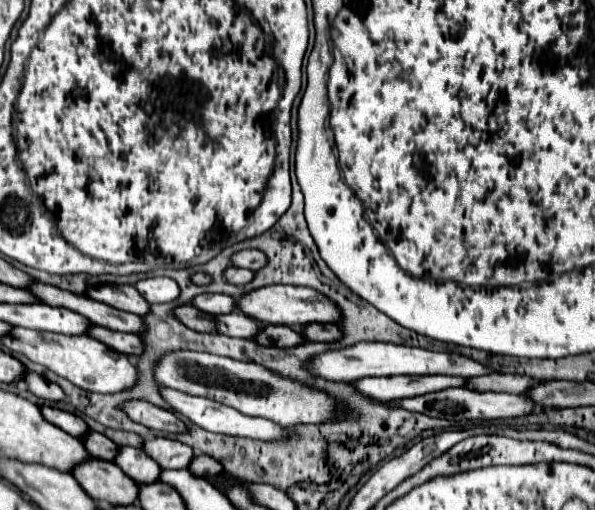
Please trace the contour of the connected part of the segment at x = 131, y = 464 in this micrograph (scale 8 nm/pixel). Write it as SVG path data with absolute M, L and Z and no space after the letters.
M121 445L119 455L115 455L113 461L125 475L135 479L135 483L153 483L161 473L161 467L143 449L129 445Z

